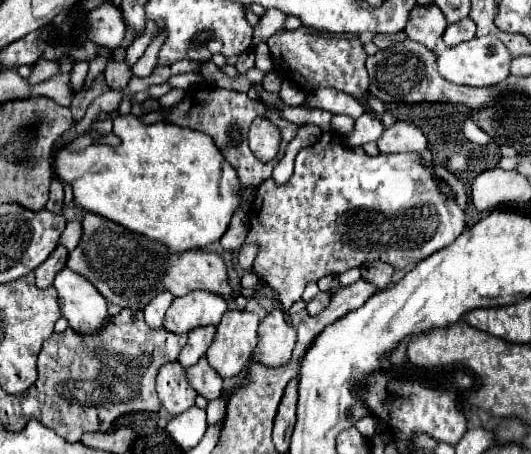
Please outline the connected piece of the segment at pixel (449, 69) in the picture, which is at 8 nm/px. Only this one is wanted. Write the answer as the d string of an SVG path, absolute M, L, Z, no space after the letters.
M484 36L484 38L472 38L464 44L454 46L454 48L440 48L438 56L436 56L436 62L438 62L440 74L454 84L496 86L510 76L512 54L508 52L508 48L496 36Z

